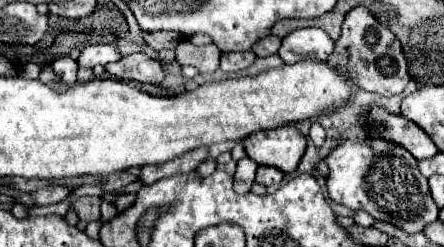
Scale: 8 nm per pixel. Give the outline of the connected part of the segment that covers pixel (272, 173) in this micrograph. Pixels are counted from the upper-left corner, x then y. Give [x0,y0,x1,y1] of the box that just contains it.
[256,166,284,186]

